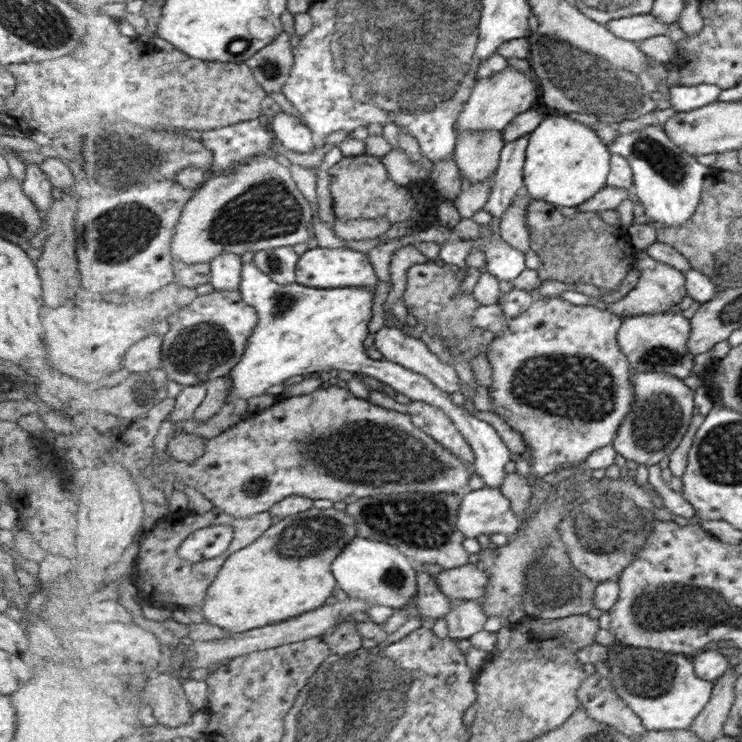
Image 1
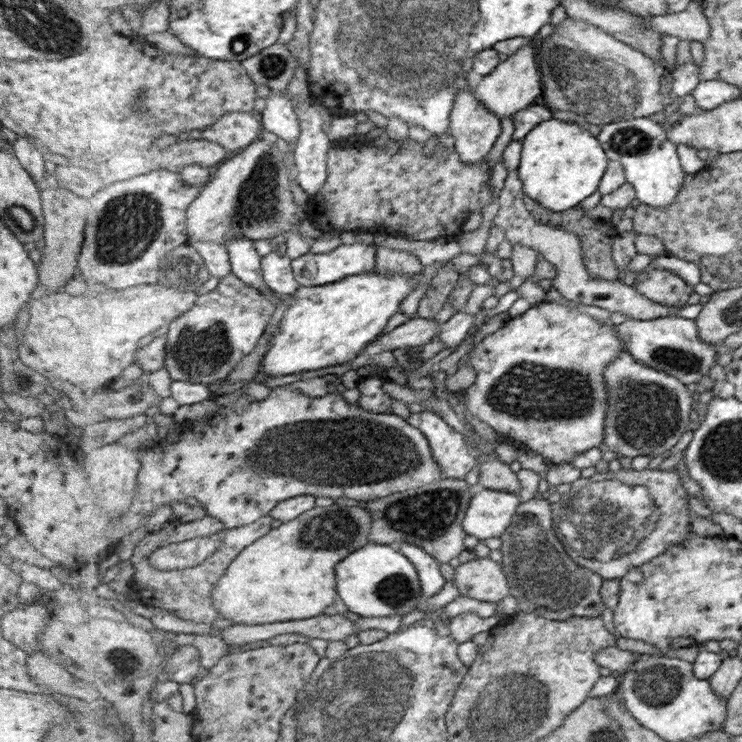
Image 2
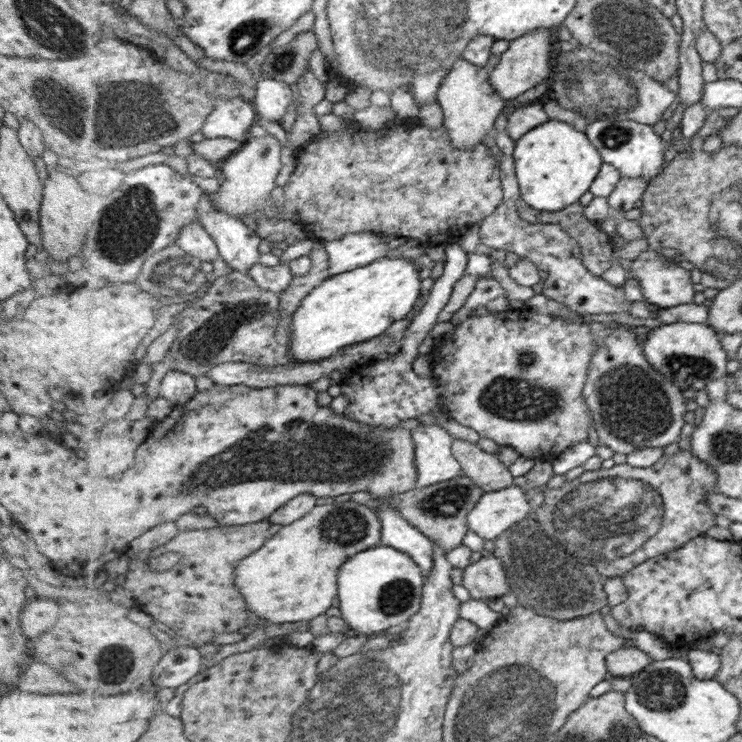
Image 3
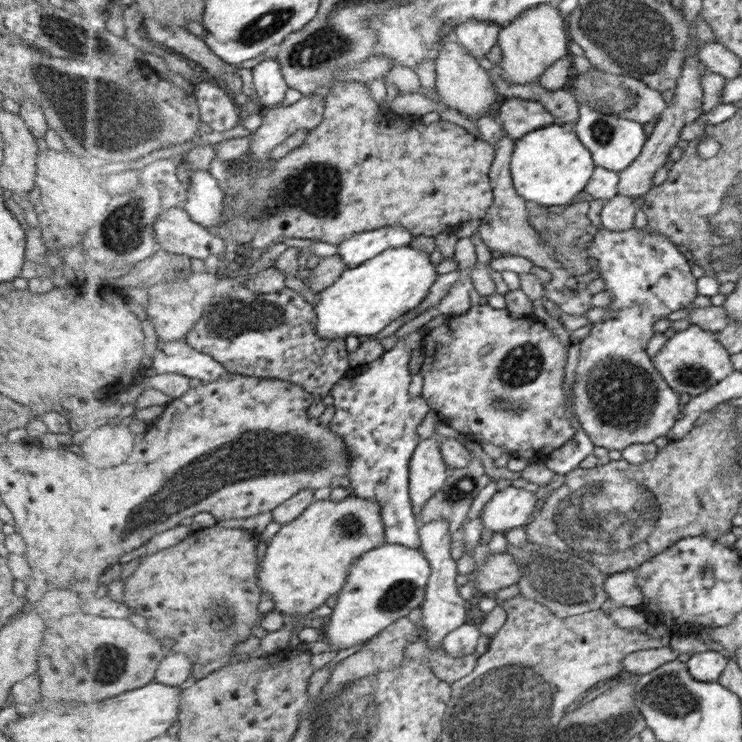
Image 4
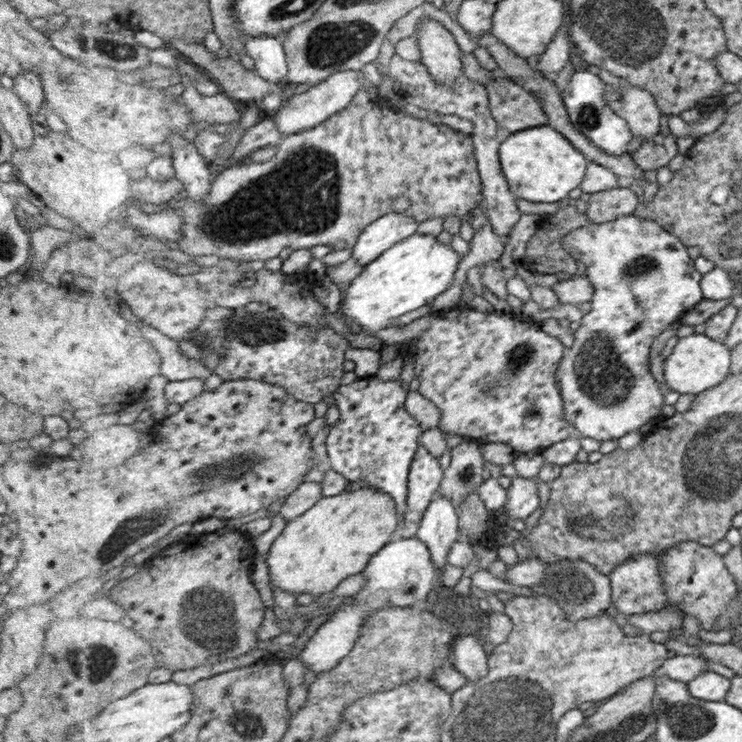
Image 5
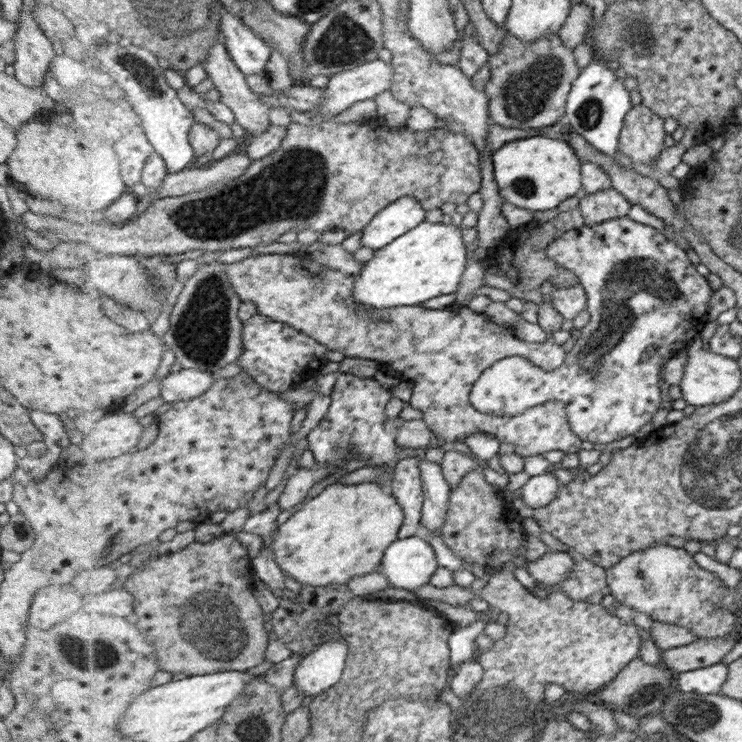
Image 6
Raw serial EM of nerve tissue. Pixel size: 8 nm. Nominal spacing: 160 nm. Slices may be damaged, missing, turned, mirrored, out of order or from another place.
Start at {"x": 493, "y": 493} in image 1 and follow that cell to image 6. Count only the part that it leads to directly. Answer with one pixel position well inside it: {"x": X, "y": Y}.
{"x": 540, "y": 491}

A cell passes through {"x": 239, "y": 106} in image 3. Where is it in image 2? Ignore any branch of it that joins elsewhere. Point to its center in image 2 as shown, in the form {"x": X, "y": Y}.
{"x": 237, "y": 131}

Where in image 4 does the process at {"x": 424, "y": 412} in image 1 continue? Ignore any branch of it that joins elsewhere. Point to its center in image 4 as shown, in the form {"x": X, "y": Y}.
{"x": 428, "y": 470}

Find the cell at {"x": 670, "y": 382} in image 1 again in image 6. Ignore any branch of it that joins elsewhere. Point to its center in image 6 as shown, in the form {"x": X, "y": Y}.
{"x": 643, "y": 293}

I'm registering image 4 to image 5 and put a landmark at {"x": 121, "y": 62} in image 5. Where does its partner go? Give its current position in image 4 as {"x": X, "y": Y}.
{"x": 119, "y": 65}

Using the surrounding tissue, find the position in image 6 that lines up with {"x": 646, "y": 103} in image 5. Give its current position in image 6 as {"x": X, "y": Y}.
{"x": 650, "y": 109}

